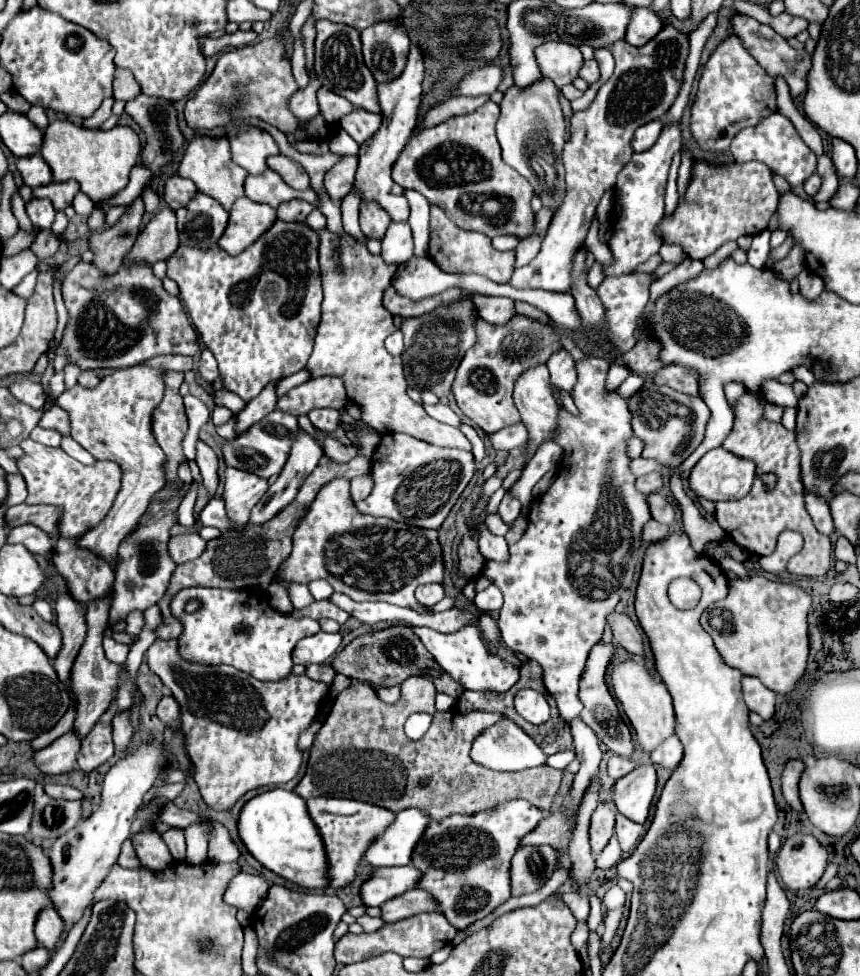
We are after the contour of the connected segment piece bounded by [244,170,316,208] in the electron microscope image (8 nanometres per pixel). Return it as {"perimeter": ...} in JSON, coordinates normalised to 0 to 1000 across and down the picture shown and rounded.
{"perimeter":[[[309,174],[307,178],[300,178],[300,180],[291,178],[286,182],[284,193],[286,193],[286,201],[293,207],[312,209],[316,213],[323,213],[328,207],[335,207],[335,205],[342,205],[342,203],[367,209],[365,195],[360,195],[360,193],[358,195],[342,195],[319,174]]]}

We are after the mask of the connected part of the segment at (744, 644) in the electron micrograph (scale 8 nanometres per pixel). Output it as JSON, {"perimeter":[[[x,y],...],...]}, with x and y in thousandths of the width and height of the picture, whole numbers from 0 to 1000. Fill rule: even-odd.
{"perimeter":[[[877,590],[870,594],[849,594],[849,607],[830,623],[842,631],[816,631],[819,645],[828,652],[840,676],[860,686],[865,693],[879,693],[884,699],[905,709],[919,711],[933,695],[940,678],[940,625],[944,611],[933,602]]]}

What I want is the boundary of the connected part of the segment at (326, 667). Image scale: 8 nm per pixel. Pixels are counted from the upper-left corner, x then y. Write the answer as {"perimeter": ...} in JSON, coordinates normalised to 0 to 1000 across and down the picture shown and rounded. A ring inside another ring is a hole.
{"perimeter":[[[356,680],[356,693],[360,693],[363,697],[384,701],[388,695],[388,684],[384,680]]]}

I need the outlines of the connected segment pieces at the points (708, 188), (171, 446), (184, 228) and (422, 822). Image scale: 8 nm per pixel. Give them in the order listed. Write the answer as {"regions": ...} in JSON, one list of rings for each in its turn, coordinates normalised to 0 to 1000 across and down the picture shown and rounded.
{"regions":[[[[807,166],[798,199],[788,203],[784,219],[767,225],[763,240],[767,240],[770,250],[788,250],[800,264],[819,266],[847,246],[858,246],[867,240],[877,242],[891,236],[893,225],[905,211],[905,203],[898,174],[886,166],[835,170],[826,166]]],[[[193,381],[191,410],[181,418],[179,430],[177,430],[181,453],[186,455],[186,459],[191,461],[191,465],[195,469],[193,471],[193,492],[200,492],[200,490],[207,492],[205,480],[214,471],[209,455],[219,441],[219,428],[214,422],[212,406],[209,406],[212,391],[214,391],[212,381]]],[[[230,199],[216,213],[205,217],[212,252],[242,256],[251,252],[265,230],[265,217],[240,199]]],[[[484,828],[477,830],[467,830],[460,834],[460,842],[456,846],[451,846],[449,855],[444,855],[428,871],[428,875],[423,875],[423,883],[433,885],[433,887],[472,887],[479,881],[479,873],[484,869],[484,865],[488,863],[495,846],[500,844],[500,838]]]]}

